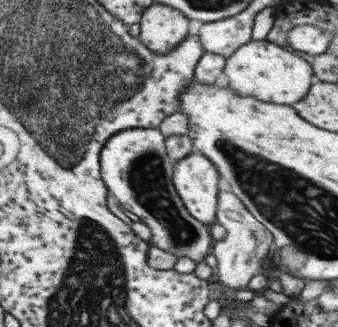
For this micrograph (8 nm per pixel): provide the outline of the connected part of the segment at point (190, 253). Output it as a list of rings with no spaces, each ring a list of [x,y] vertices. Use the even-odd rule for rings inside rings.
[[[126,128],[115,132],[103,143],[98,157],[100,166],[100,178],[105,189],[112,198],[123,207],[124,212],[132,219],[144,224],[151,232],[148,243],[160,248],[162,251],[175,255],[176,258],[186,256],[194,264],[203,261],[212,246],[212,238],[208,228],[192,219],[186,212],[181,200],[179,200],[172,184],[173,160],[169,160],[164,149],[164,136],[157,128]]]

